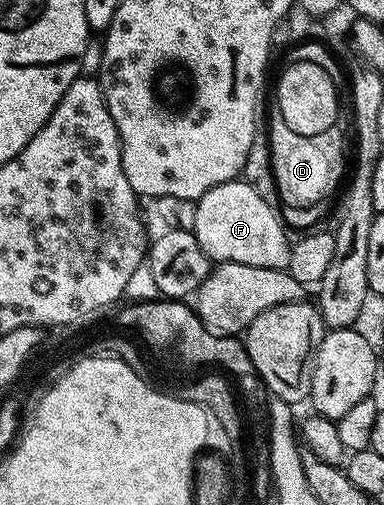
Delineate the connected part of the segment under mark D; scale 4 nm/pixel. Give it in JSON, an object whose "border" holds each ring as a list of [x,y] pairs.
{"border":[[[275,111],[269,112],[268,121],[270,167],[274,170],[274,183],[278,186],[279,197],[286,203],[299,203],[302,207],[310,207],[313,203],[320,202],[325,195],[332,194],[334,190],[337,192],[343,182],[342,170],[346,167],[346,151],[342,148],[341,130],[335,126],[316,133],[302,133],[300,139],[284,127],[280,115]]]}

